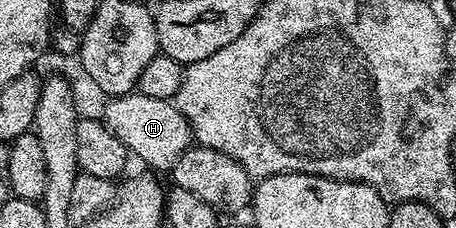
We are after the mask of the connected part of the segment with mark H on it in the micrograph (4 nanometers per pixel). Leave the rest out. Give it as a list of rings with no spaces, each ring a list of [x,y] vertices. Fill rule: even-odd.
[[[140,92],[121,94],[118,98],[109,98],[105,104],[103,115],[105,127],[115,136],[119,136],[121,143],[129,150],[134,159],[142,158],[154,171],[168,171],[177,163],[177,158],[183,151],[188,150],[193,142],[193,133],[189,122],[177,110],[176,101],[155,96],[143,96]]]

